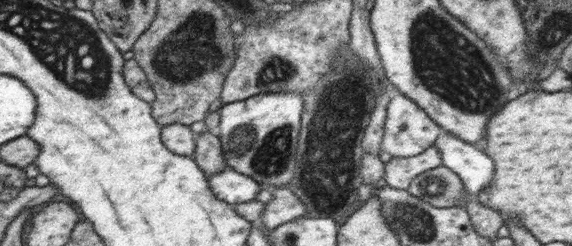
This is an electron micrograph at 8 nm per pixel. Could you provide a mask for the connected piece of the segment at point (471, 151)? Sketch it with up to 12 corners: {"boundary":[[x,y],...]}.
{"boundary":[[450,133],[435,145],[472,196],[494,175],[492,159]]}

